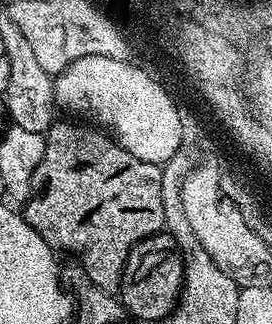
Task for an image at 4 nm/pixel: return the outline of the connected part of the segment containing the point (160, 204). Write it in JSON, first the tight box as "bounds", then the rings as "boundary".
{"bounds":[24,120,166,292],"boundary":[[[58,120],[46,131],[44,160],[40,160],[34,173],[30,197],[24,203],[24,217],[55,251],[71,250],[78,257],[75,258],[77,265],[86,271],[92,284],[114,292],[122,285],[122,269],[135,244],[159,233],[166,225],[162,166],[132,156],[132,152],[125,150],[109,133],[85,125]]]}

